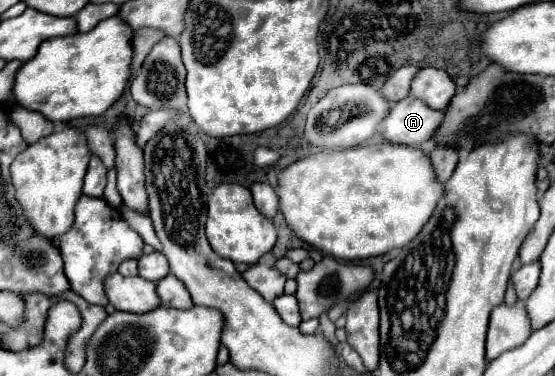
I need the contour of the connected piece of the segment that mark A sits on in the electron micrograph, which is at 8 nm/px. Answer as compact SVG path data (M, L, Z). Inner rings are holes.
M410 95L392 105L388 117L380 125L380 135L398 145L422 145L434 137L442 119L444 113Z

